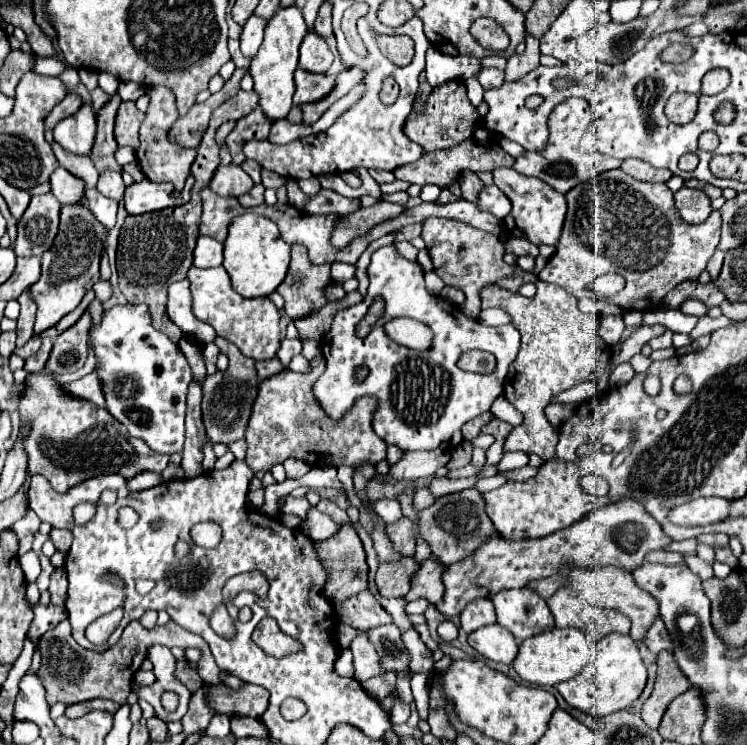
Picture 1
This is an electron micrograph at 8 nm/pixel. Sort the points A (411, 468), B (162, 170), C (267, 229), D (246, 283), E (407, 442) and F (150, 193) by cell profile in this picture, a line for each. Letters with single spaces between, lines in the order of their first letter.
A
B
C D
E
F

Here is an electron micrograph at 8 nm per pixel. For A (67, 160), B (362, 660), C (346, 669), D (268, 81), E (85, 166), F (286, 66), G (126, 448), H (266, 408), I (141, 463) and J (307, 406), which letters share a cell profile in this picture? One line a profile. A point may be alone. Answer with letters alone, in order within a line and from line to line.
A E
B
C
D F
G I
H J

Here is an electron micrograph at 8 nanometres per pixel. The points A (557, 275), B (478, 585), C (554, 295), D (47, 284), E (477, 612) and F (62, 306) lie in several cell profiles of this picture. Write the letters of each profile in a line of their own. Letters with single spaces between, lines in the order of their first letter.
A
B
C
D F
E

